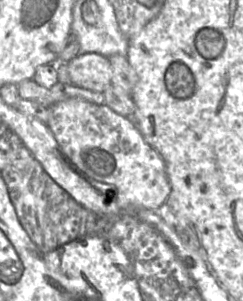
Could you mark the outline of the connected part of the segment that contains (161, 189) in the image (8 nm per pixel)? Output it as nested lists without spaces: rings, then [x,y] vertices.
[[[71,98],[49,107],[48,128],[54,135],[62,152],[86,175],[117,189],[120,207],[140,207],[155,210],[163,205],[171,193],[164,160],[144,140],[138,128],[127,118],[107,105],[97,105],[83,99]]]

